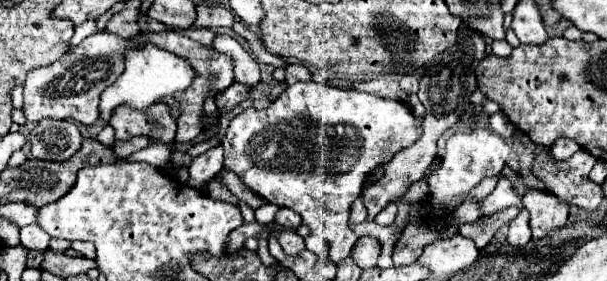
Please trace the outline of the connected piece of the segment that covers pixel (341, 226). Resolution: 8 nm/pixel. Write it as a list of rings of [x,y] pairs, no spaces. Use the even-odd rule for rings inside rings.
[[[315,81],[289,85],[267,109],[249,107],[229,123],[225,145],[225,169],[233,171],[241,181],[257,195],[279,207],[291,207],[303,215],[313,227],[321,225],[323,239],[329,243],[329,257],[333,263],[343,261],[357,235],[349,229],[349,207],[361,193],[361,185],[369,173],[379,165],[385,165],[399,149],[413,145],[419,137],[413,123],[413,113],[407,103],[397,99],[379,97],[375,93],[359,93],[355,89],[341,89],[333,85],[321,85]]]

